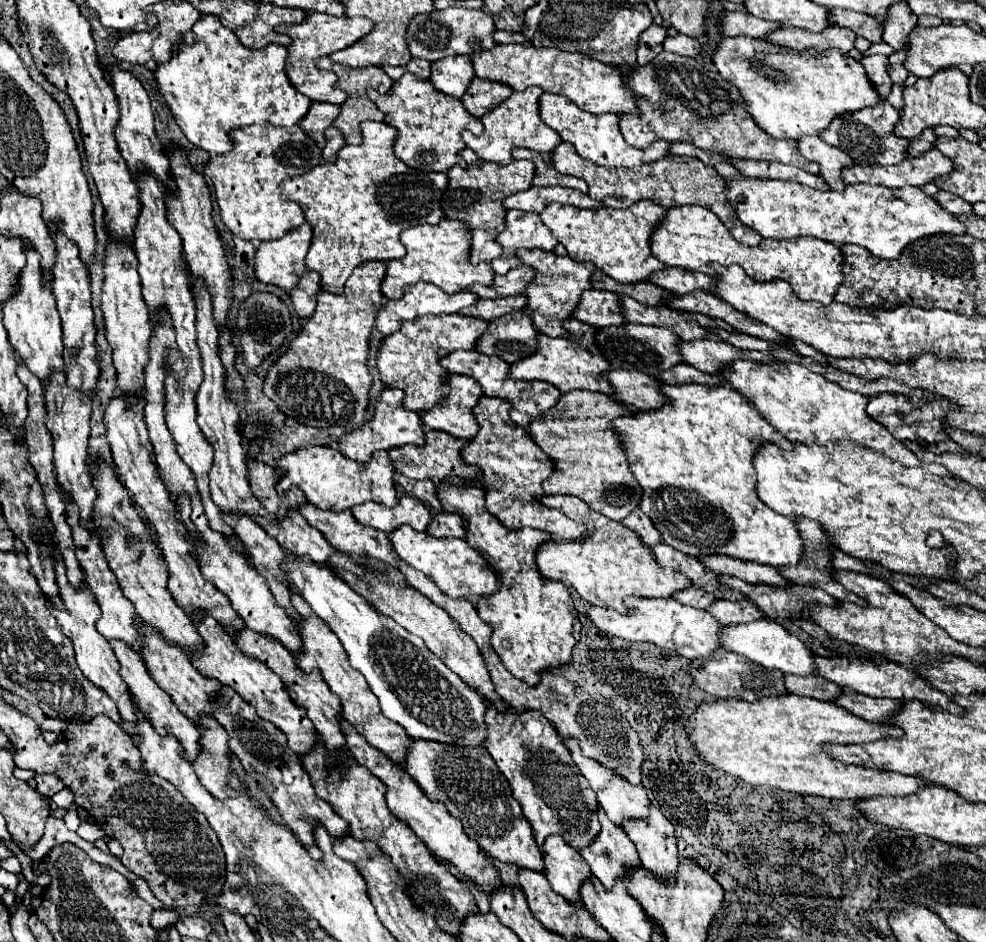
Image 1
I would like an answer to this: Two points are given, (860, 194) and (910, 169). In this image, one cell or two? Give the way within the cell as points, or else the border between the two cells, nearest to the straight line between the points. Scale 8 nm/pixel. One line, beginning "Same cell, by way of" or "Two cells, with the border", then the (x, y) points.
Two cells, with the border (845, 185), (867, 183), (883, 185), (886, 187), (893, 188), (903, 186), (920, 187)

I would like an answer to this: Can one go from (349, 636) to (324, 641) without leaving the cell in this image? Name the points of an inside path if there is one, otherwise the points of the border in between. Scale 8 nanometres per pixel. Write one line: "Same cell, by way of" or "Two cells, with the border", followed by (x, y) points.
Two cells, with the border (295, 590), (340, 640), (350, 665), (364, 675), (368, 682), (369, 690), (377, 697), (381, 710)

